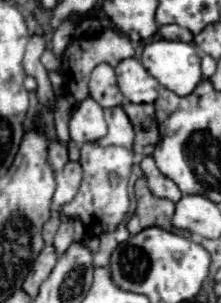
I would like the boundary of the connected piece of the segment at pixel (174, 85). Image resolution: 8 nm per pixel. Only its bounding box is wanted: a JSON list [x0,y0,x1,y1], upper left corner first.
[142,41,202,95]

